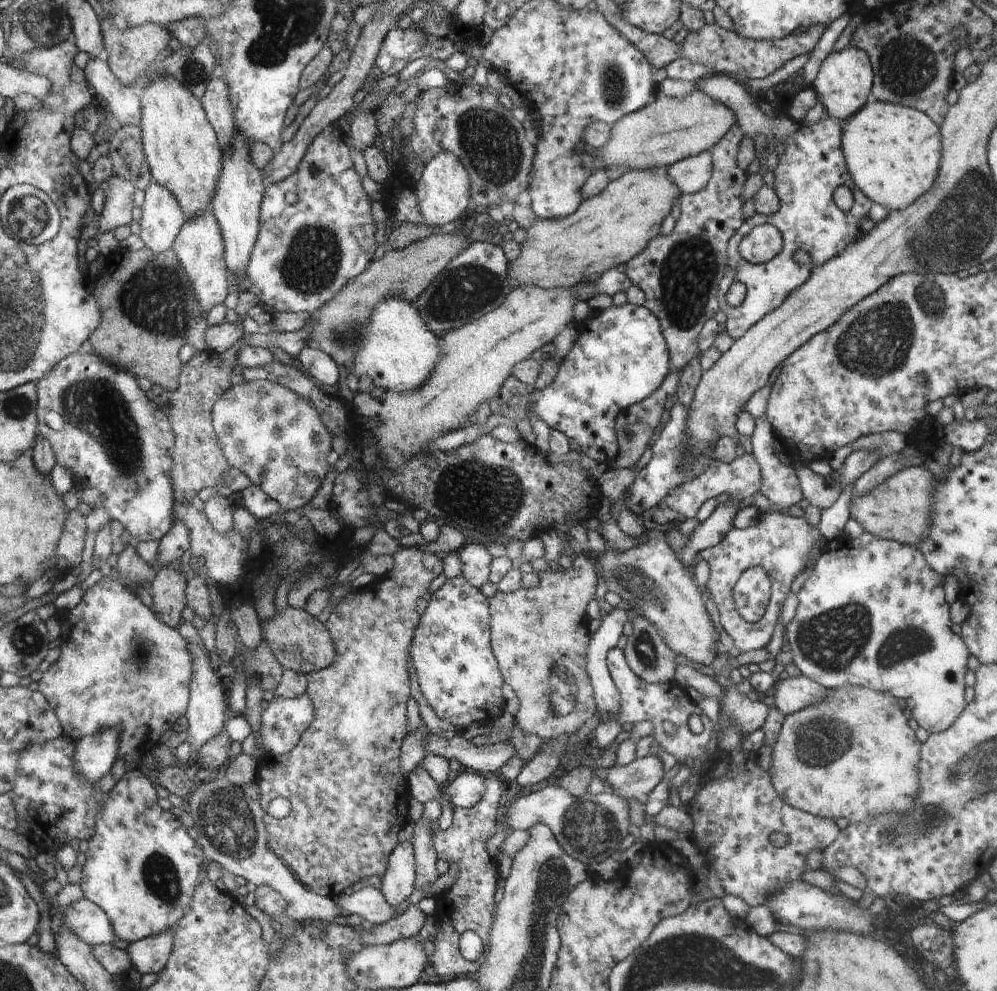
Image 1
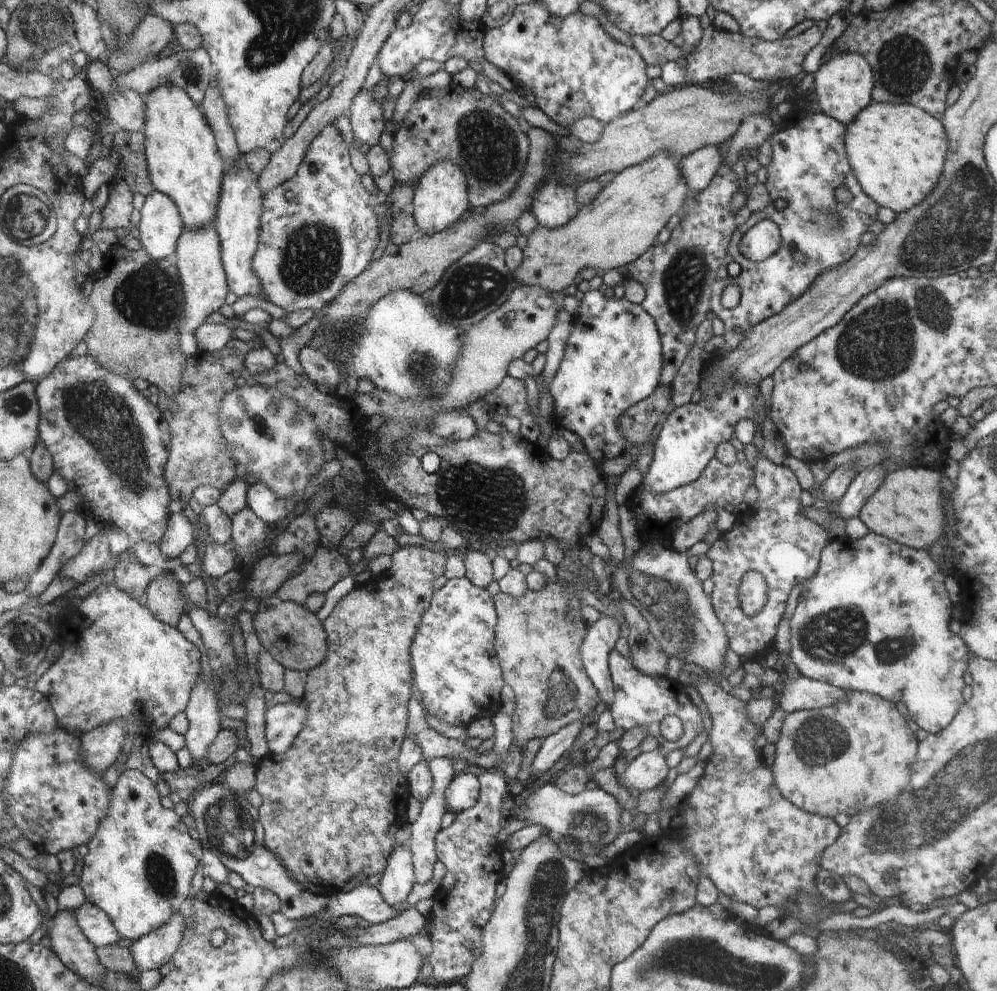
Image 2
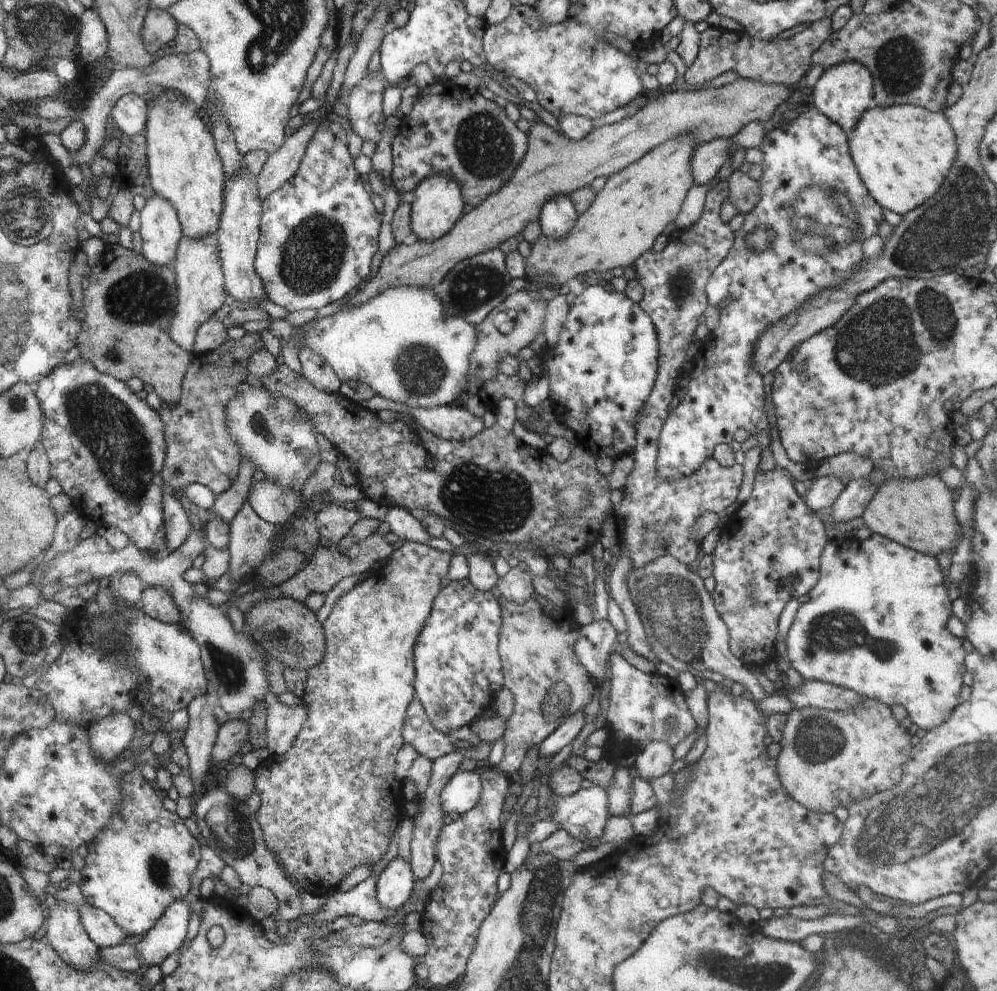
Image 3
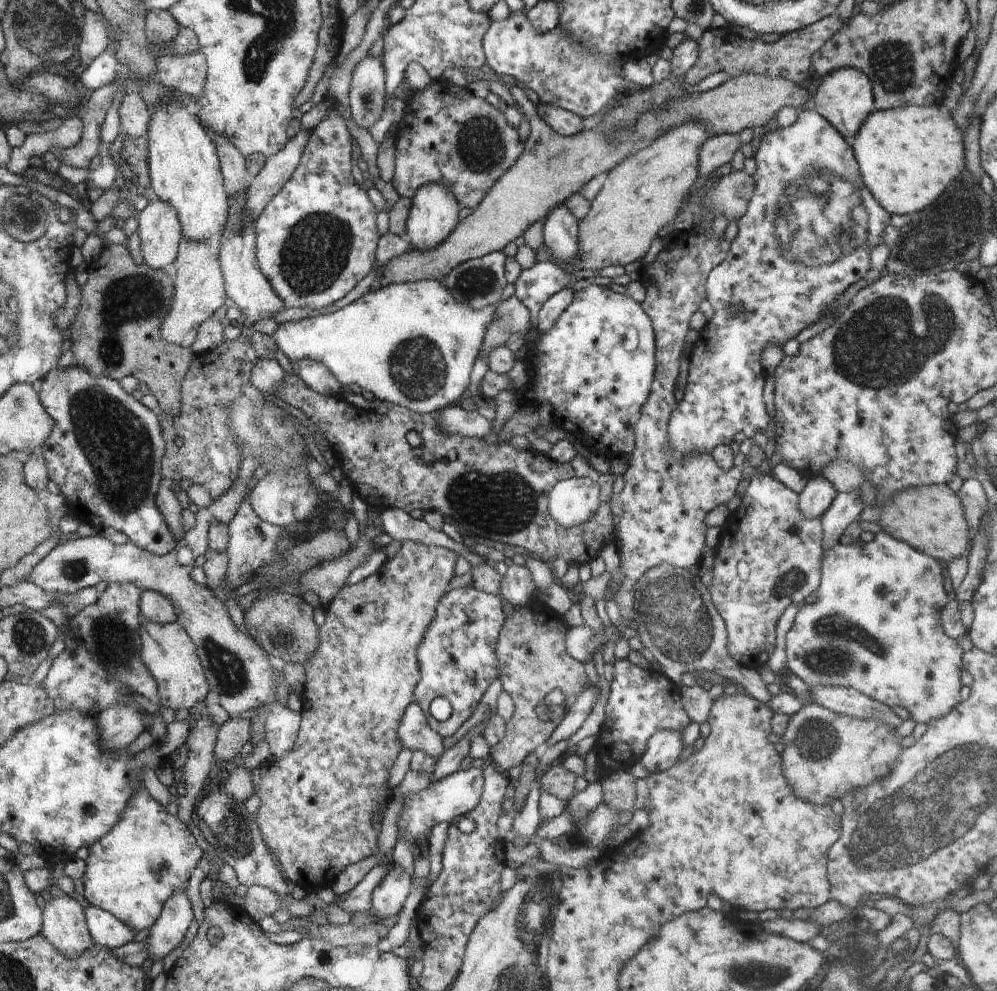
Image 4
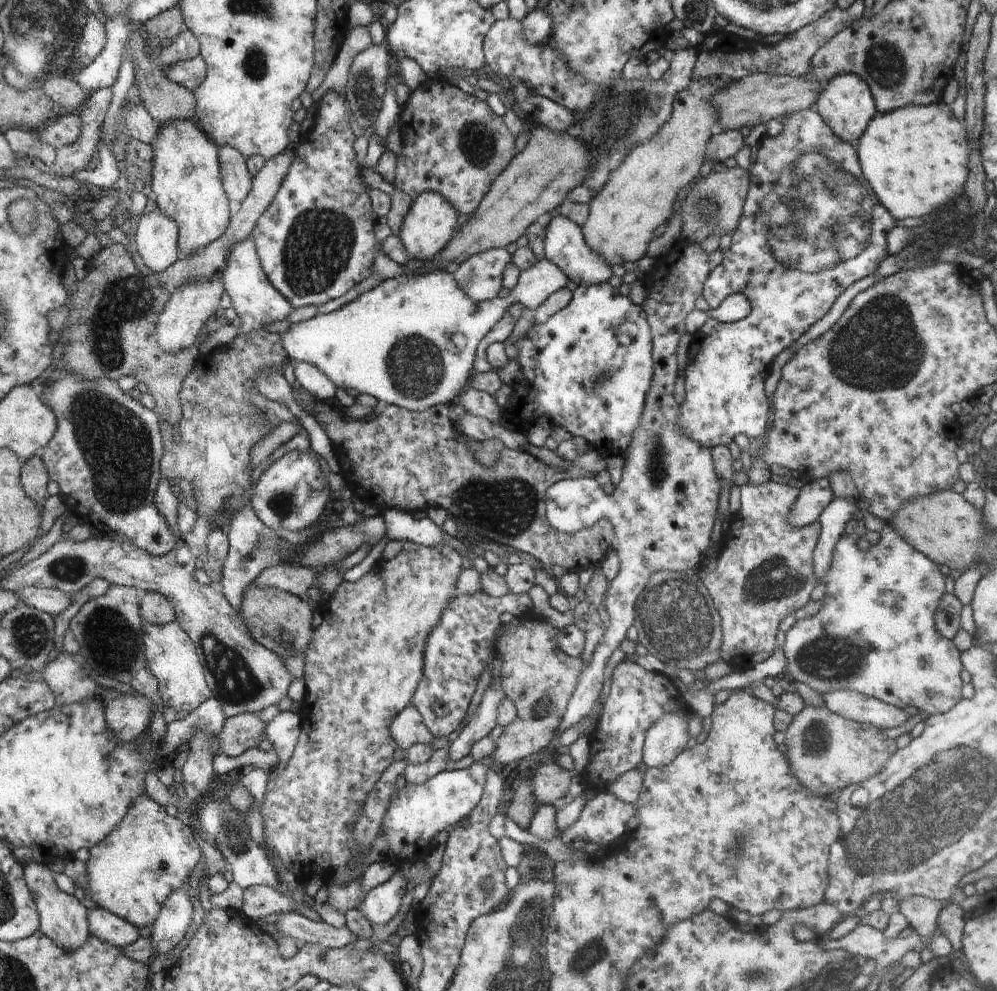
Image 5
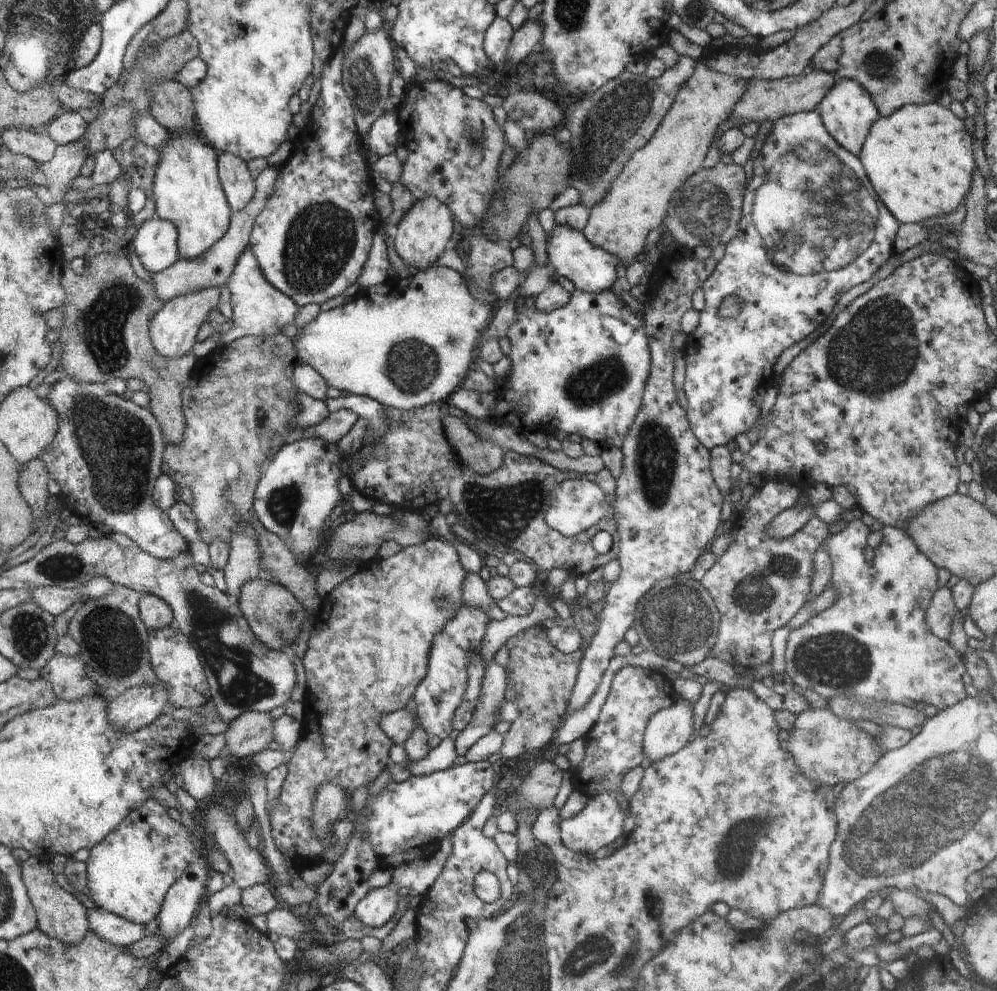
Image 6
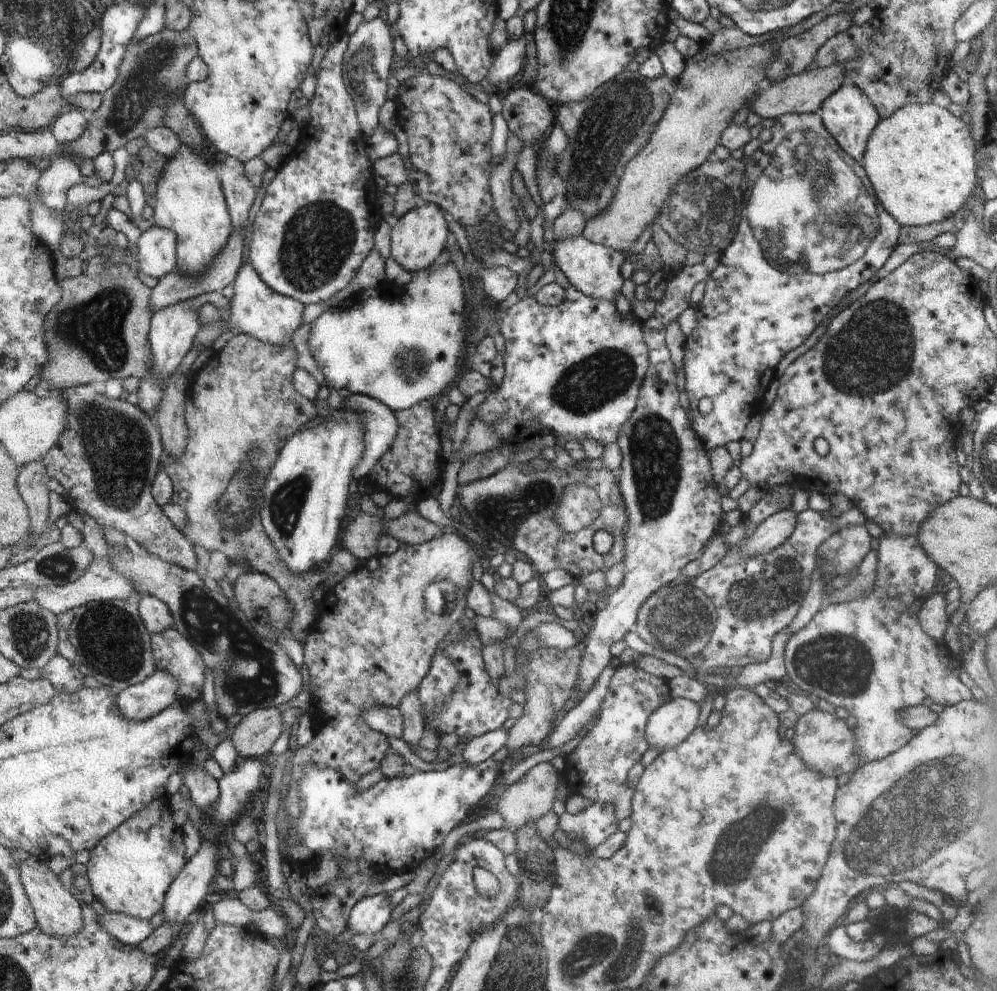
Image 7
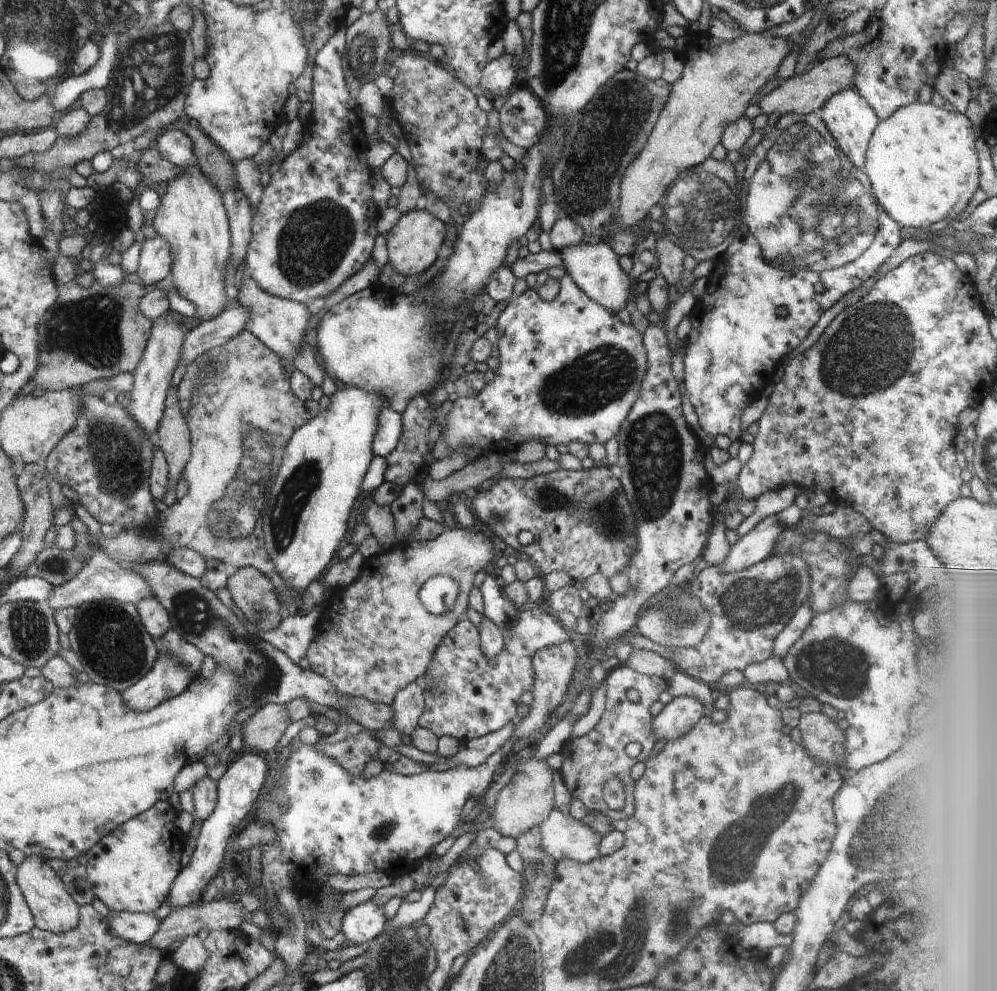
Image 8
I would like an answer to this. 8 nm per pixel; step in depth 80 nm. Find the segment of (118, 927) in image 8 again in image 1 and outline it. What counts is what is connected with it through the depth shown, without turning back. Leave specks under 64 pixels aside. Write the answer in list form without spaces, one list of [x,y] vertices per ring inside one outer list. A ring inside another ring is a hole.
[[[86,897],[68,906],[62,915],[64,924],[91,947],[110,945],[116,938],[107,914]]]

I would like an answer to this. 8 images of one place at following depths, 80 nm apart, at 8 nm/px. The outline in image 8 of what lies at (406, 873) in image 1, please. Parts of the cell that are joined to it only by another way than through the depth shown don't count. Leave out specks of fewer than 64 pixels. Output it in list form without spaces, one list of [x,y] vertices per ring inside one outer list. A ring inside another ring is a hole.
[[[370,899],[346,910],[341,922],[341,932],[347,938],[348,943],[362,949],[382,934],[386,925],[384,905],[379,905]]]

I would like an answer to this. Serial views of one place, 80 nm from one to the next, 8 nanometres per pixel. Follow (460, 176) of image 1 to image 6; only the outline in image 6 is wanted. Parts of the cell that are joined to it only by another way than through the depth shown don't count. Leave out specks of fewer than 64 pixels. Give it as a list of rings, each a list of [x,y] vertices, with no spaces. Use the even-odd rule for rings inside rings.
[[[426,197],[416,201],[412,208],[400,219],[392,235],[395,242],[397,255],[402,258],[406,266],[414,268],[426,268],[438,260],[438,256],[446,250],[450,238],[452,238],[454,222],[452,211],[437,198]]]

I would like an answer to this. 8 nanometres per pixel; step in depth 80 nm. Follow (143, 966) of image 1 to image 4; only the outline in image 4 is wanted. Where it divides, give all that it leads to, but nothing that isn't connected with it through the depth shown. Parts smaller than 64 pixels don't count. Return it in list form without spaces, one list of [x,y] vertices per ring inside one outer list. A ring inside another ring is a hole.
[[[174,893],[164,904],[161,917],[149,930],[147,936],[148,958],[163,960],[167,954],[179,946],[184,934],[194,920],[193,908],[186,893]]]

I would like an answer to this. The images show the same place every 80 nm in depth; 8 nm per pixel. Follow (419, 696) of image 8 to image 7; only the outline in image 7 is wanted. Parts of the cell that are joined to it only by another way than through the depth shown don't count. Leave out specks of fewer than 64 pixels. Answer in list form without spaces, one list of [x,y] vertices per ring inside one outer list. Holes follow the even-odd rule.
[[[414,691],[407,695],[397,707],[403,714],[404,730],[401,736],[402,740],[409,746],[418,745],[426,726],[423,706],[417,692]]]

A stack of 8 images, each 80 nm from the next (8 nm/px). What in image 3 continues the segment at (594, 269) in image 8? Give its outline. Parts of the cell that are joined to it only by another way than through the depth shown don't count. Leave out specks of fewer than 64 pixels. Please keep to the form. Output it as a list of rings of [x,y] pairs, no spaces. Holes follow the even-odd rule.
[[[556,195],[542,206],[537,219],[542,229],[541,234],[558,240],[576,224],[577,218],[577,210],[570,195]]]

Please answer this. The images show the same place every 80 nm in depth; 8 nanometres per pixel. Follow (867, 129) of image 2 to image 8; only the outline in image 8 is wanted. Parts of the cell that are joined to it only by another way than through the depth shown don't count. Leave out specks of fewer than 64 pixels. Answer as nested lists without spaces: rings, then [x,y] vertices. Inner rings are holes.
[[[912,103],[901,106],[896,112],[893,112],[886,120],[881,120],[878,126],[874,129],[873,135],[869,140],[869,145],[865,154],[865,165],[863,170],[871,182],[871,193],[876,200],[879,208],[882,208],[888,213],[888,216],[895,220],[900,226],[928,229],[932,224],[936,223],[942,225],[945,219],[962,218],[965,213],[971,208],[972,198],[974,193],[979,189],[979,156],[977,153],[977,146],[972,123],[966,118],[966,115],[960,114],[957,111],[948,111],[944,107],[937,107],[930,103]]]

